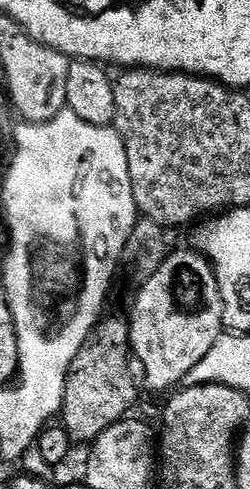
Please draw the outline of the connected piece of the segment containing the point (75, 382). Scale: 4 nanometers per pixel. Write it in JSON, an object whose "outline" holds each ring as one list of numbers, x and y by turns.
{"outline":[[111,316,100,319,92,327,90,334,85,337,81,350,75,352,73,366,67,368,67,377,65,378,65,394,61,401,61,427,67,431,72,445,90,446,94,444,96,438,105,434,109,426,119,423,128,415,127,412,135,404,139,392,135,389,135,380,131,377,131,368,127,365,127,356,129,360,129,343,131,330,126,319,118,320]]}

